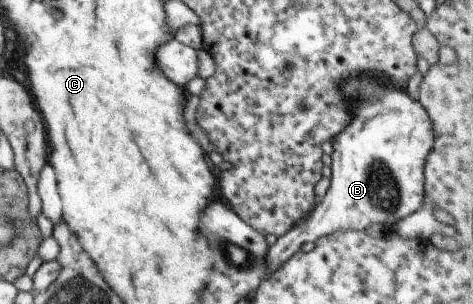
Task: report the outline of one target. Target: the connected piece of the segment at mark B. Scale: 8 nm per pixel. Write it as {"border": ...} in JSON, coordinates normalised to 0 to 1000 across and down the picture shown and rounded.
{"border":[[[767,247],[759,260],[738,260],[734,273],[725,273],[725,306],[734,326],[742,326],[746,391],[700,464],[704,500],[698,612],[674,671],[641,727],[615,750],[603,773],[588,776],[586,793],[569,809],[560,859],[564,859],[564,891],[571,901],[581,898],[594,872],[603,872],[611,842],[624,839],[636,819],[636,806],[649,793],[666,799],[674,780],[687,780],[717,753],[763,760],[776,757],[776,747],[784,740],[805,740],[822,760],[841,727],[890,688],[901,668],[896,549],[903,510],[918,487],[920,431],[890,339],[863,313],[856,286],[844,293],[841,283],[827,280],[827,266],[801,266],[780,247],[776,253]]]}

